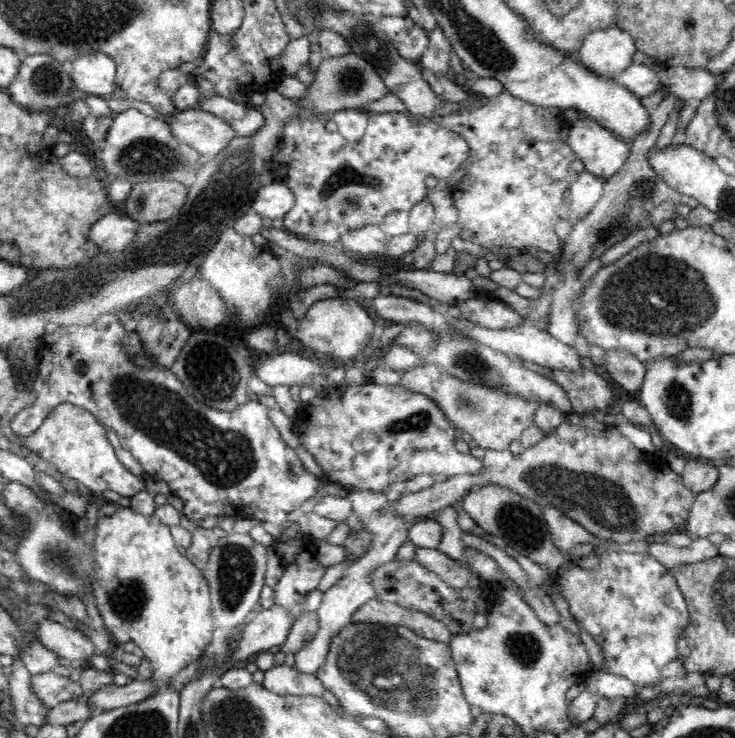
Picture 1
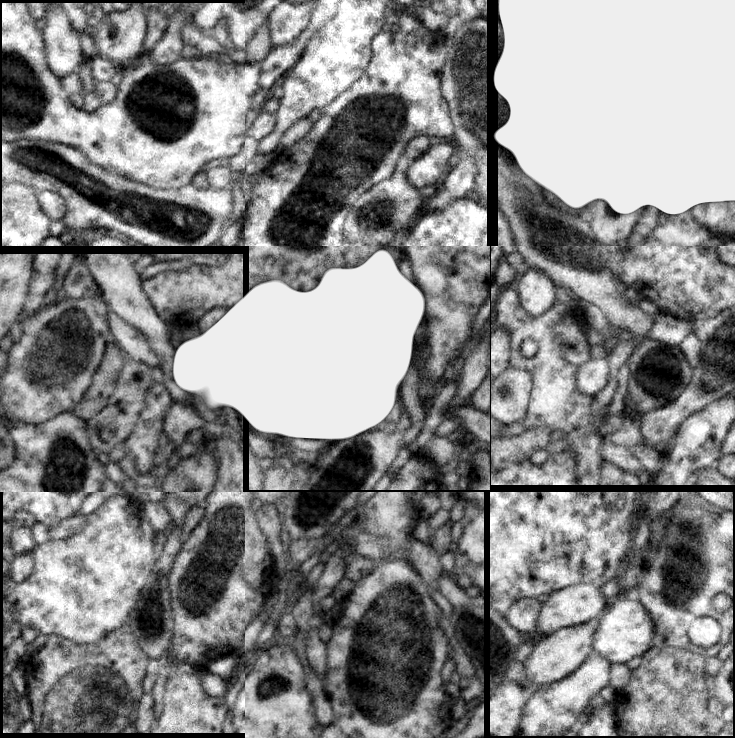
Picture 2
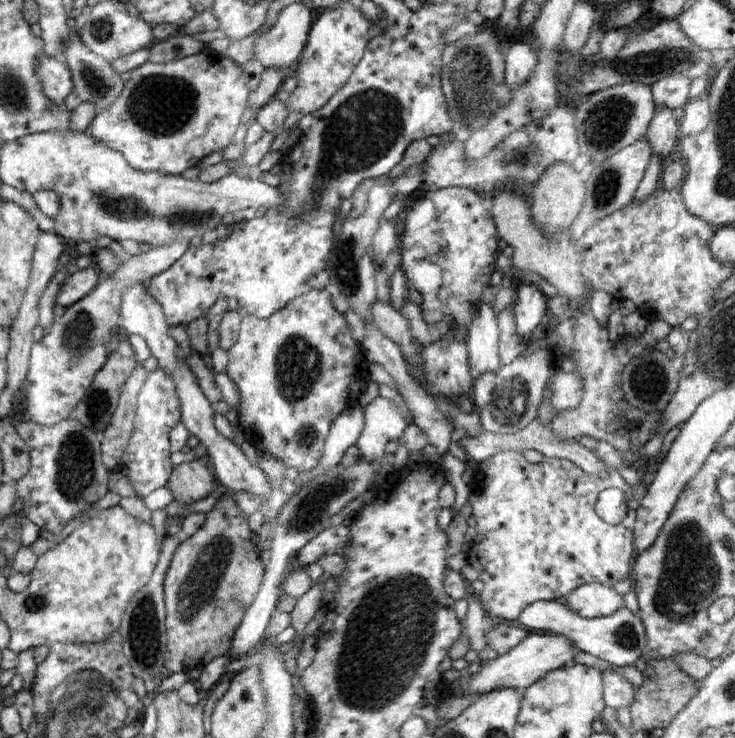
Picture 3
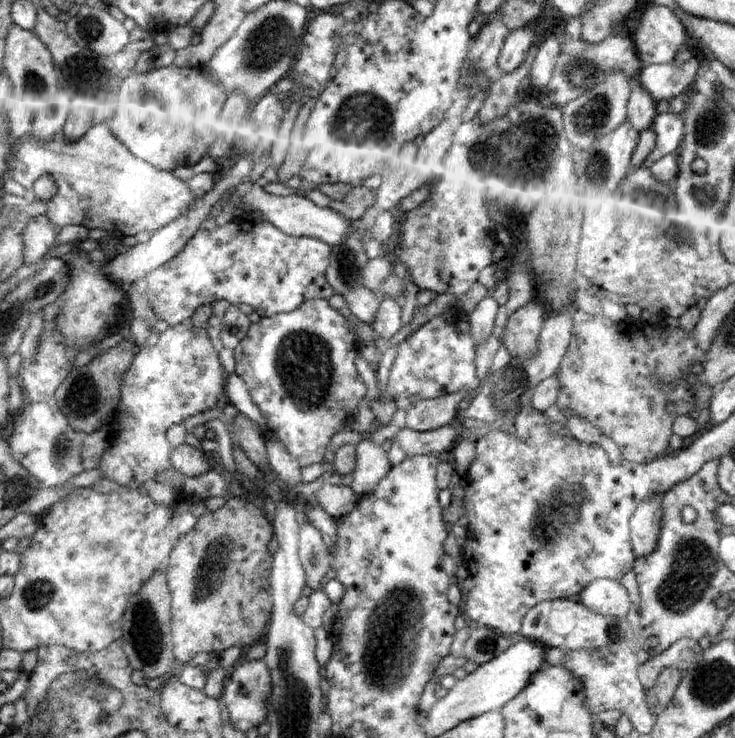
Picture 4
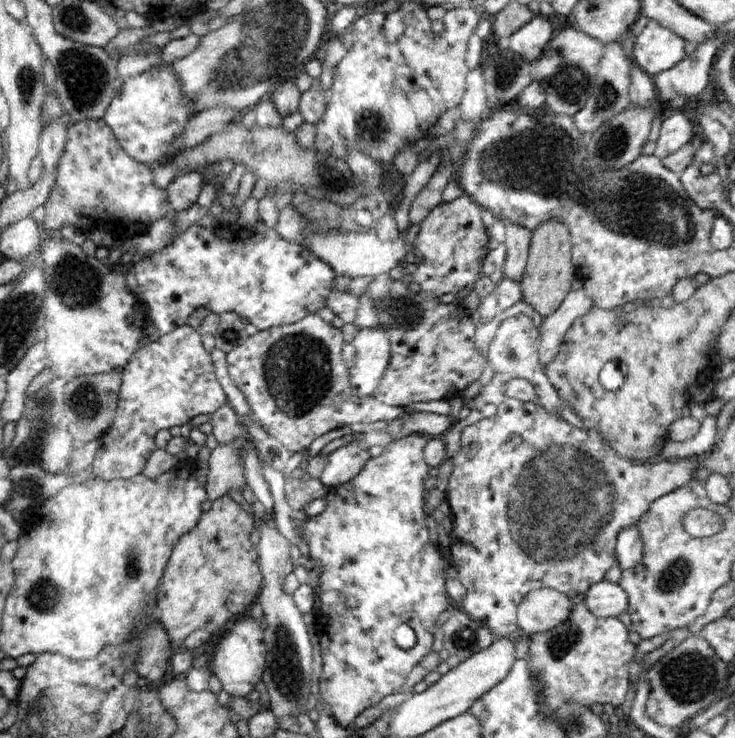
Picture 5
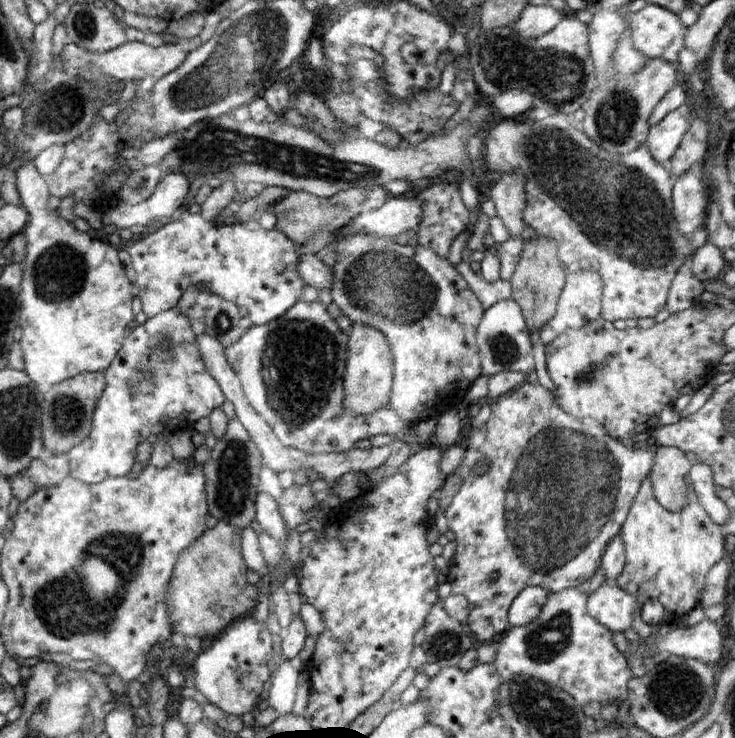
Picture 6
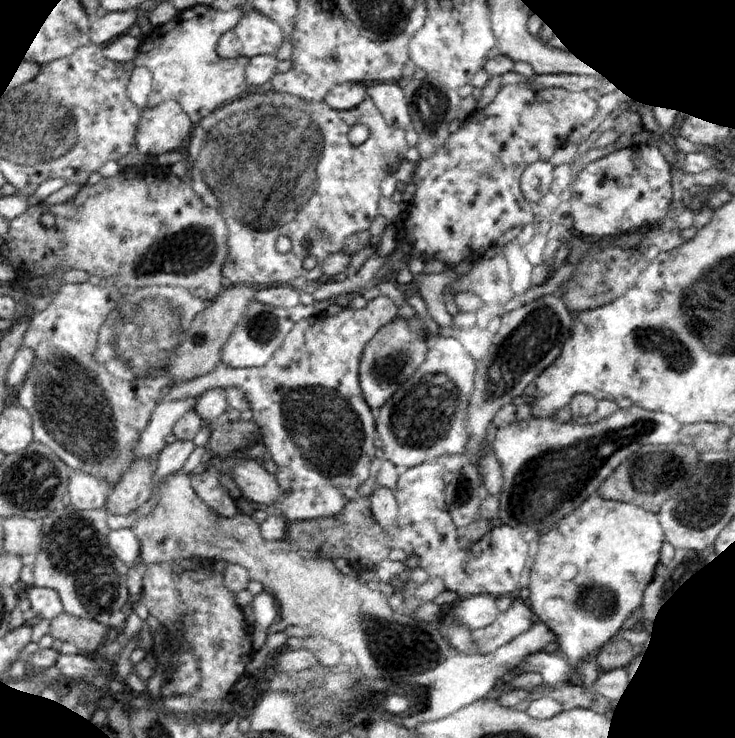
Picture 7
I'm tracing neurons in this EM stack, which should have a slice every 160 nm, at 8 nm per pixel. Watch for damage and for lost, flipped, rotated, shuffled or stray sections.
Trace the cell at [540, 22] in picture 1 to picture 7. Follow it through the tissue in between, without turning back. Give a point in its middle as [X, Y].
[185, 66]

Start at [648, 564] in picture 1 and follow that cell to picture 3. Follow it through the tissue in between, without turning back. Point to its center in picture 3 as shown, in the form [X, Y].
[81, 591]

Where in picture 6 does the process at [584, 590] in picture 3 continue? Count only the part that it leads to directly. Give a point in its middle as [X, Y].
[613, 608]

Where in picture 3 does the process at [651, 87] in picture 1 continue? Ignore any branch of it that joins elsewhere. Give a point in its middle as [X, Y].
[555, 715]

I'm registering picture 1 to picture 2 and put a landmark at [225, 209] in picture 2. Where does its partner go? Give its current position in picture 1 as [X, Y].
[213, 532]

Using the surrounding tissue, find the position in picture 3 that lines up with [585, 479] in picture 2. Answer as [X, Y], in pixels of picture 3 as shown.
[586, 494]

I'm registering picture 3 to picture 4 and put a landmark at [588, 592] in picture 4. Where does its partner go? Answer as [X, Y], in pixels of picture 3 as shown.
[586, 592]

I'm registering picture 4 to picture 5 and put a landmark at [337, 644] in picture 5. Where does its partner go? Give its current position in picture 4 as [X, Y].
[340, 662]

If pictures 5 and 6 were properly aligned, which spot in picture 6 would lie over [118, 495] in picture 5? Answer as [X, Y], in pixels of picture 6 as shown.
[108, 504]

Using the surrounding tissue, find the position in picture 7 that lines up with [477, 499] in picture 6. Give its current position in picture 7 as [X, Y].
[339, 208]

